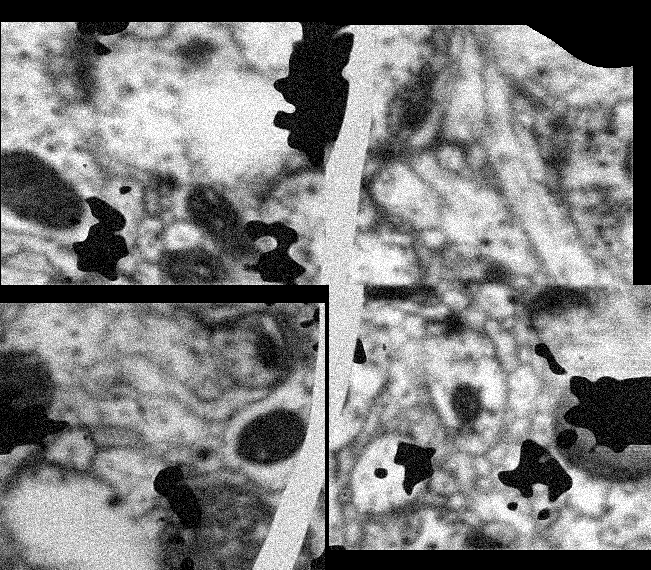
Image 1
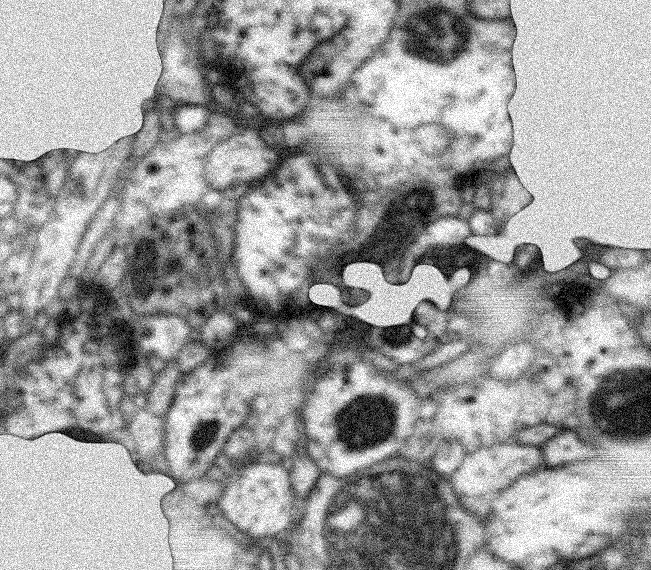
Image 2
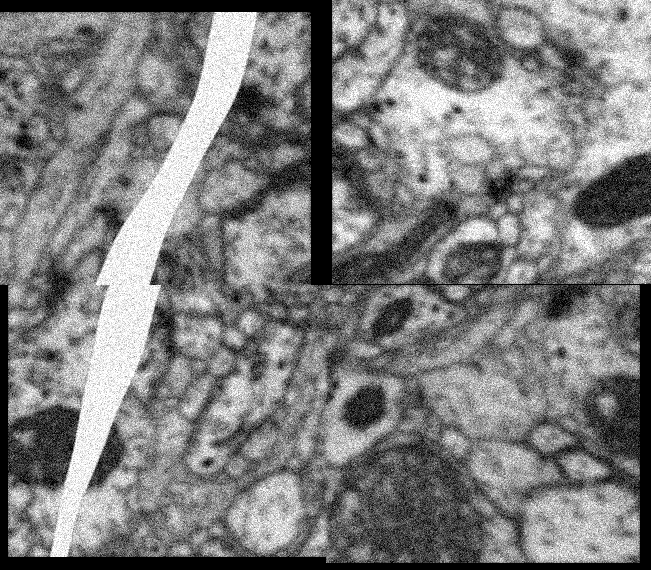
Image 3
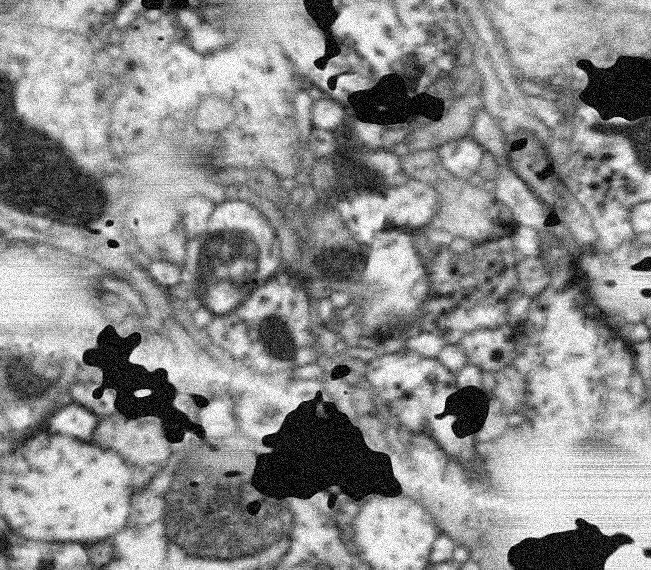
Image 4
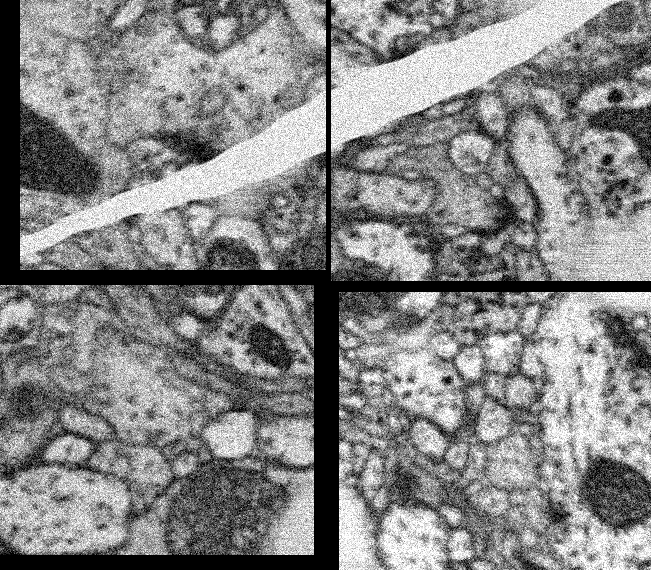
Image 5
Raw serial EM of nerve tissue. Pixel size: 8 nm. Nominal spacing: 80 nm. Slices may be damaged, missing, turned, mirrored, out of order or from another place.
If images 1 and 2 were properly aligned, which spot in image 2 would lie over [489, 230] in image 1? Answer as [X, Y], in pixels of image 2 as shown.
[150, 188]

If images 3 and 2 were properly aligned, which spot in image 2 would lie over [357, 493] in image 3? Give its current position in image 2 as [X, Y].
[352, 507]

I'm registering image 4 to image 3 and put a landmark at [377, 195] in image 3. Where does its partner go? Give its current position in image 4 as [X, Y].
[326, 170]

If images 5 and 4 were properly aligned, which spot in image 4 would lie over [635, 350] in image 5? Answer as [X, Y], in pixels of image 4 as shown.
[625, 341]

